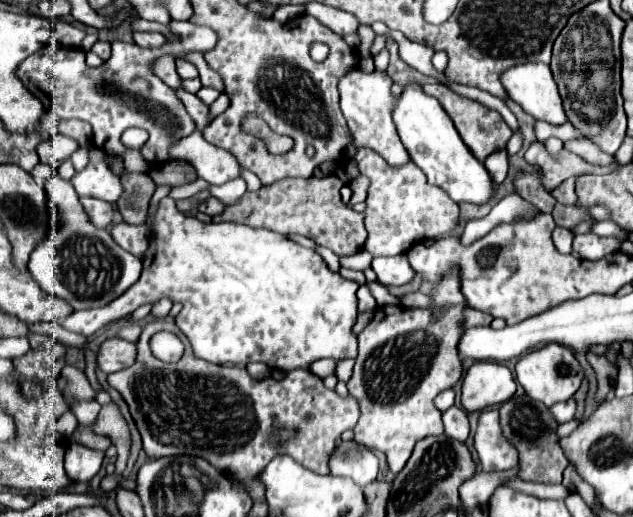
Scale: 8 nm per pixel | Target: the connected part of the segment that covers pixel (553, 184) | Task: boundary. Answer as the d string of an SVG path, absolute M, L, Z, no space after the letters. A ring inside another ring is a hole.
M534 141L524 153L524 159L530 165L536 165L540 169L542 185L548 191L556 189L564 179L580 175L580 173L608 173L610 171L610 165L608 167L590 165L582 157L576 157L574 153L570 153L566 147L560 153L552 155L546 151L542 141Z

